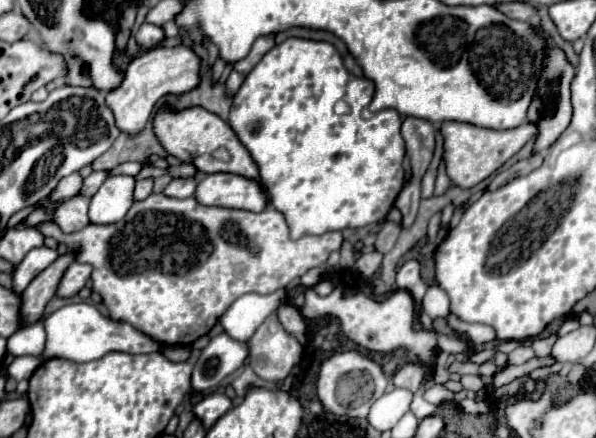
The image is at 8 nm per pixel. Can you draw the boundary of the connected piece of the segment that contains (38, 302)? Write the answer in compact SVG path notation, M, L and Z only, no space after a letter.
M67 251L65 255L59 255L45 271L41 271L29 283L29 287L21 295L21 299L23 299L23 305L21 305L23 325L31 325L43 317L43 309L45 309L47 301L55 295L55 291L61 283L61 275L75 261L75 257L77 257L77 253L71 253L71 251Z

